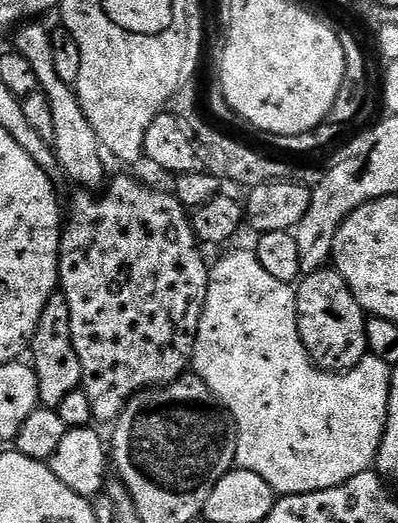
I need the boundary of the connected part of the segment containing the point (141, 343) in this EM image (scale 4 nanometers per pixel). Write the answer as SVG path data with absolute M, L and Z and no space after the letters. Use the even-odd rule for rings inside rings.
M118 175L109 180L105 184L102 196L97 199L95 192L90 189L82 189L77 193L78 196L70 203L70 211L68 207L68 214L64 219L64 226L62 229L62 245L58 249L58 281L60 284L60 293L68 301L68 313L72 313L72 345L76 345L76 357L80 357L80 365L82 366L82 385L80 390L83 391L88 397L88 405L92 405L92 413L94 419L97 422L107 423L107 425L113 424L121 415L122 411L126 407L126 403L134 395L140 391L145 391L151 387L161 387L163 383L172 383L175 379L179 379L181 375L187 374L188 368L191 366L194 357L194 346L196 345L196 333L200 329L200 317L202 316L202 310L204 309L204 301L208 297L208 285L210 284L210 267L206 259L202 256L203 248L200 246L200 240L194 233L194 227L191 223L191 216L188 214L187 208L183 207L181 201L176 198L169 190L157 191L154 187L145 187L138 179L133 179L130 175Z

